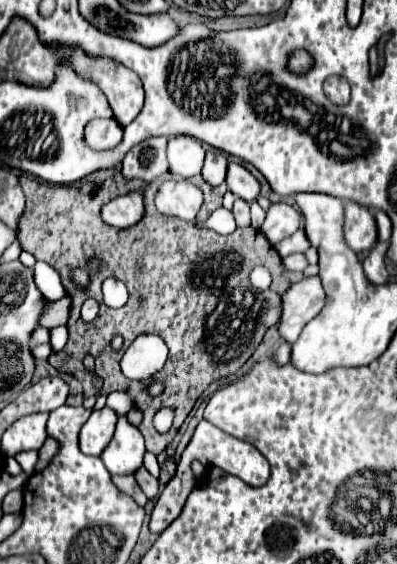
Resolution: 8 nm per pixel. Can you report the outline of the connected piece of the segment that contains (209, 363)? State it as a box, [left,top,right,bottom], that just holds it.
[18,172,302,454]

